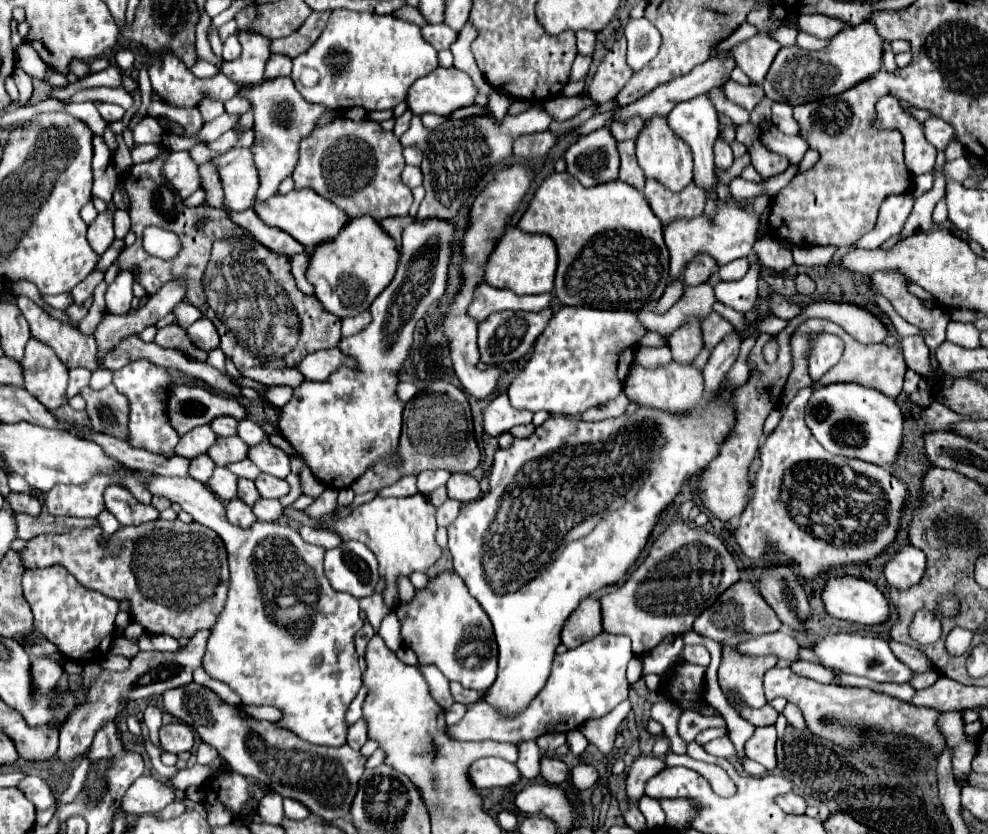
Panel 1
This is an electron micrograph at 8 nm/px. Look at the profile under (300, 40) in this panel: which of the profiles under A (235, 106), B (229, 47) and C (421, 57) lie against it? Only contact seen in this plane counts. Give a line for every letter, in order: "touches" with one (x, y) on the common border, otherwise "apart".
A: apart
B: apart
C: touches (317, 38)

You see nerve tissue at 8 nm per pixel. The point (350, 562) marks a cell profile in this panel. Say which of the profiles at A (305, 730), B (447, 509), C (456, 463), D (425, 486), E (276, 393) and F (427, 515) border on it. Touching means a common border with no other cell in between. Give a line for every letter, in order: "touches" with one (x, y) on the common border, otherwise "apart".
A: touches (330, 581)
B: apart
C: apart
D: apart
E: apart
F: touches (369, 549)

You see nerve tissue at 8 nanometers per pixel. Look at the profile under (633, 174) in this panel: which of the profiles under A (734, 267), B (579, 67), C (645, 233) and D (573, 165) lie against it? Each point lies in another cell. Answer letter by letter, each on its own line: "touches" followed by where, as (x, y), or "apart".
A: apart
B: apart
C: touches (630, 185)
D: touches (619, 159)

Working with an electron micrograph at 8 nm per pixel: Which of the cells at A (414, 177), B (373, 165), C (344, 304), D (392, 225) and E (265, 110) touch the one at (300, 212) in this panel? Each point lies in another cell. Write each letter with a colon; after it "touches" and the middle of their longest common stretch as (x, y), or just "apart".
A: apart
B: touches (326, 198)
C: touches (333, 240)
D: apart
E: touches (266, 199)

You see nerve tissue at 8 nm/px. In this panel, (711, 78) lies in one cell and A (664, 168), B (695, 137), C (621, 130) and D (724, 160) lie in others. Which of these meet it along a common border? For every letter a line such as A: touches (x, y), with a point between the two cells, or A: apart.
A: touches (654, 115)
B: touches (686, 100)
C: touches (629, 118)
D: apart

